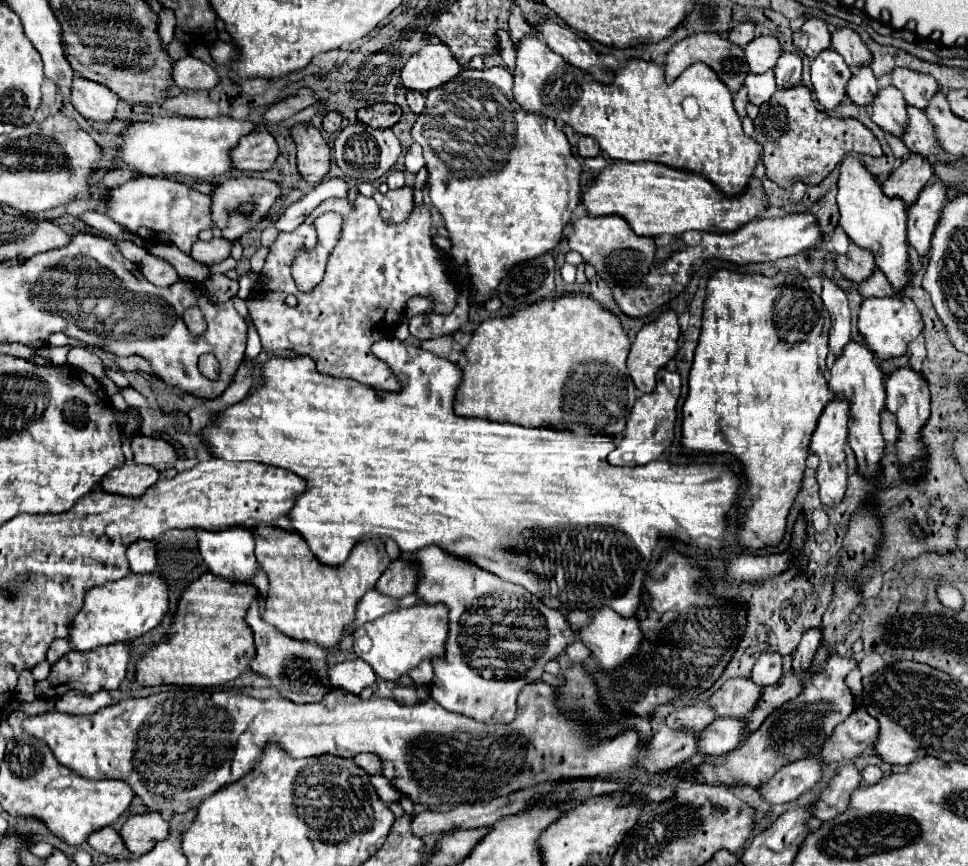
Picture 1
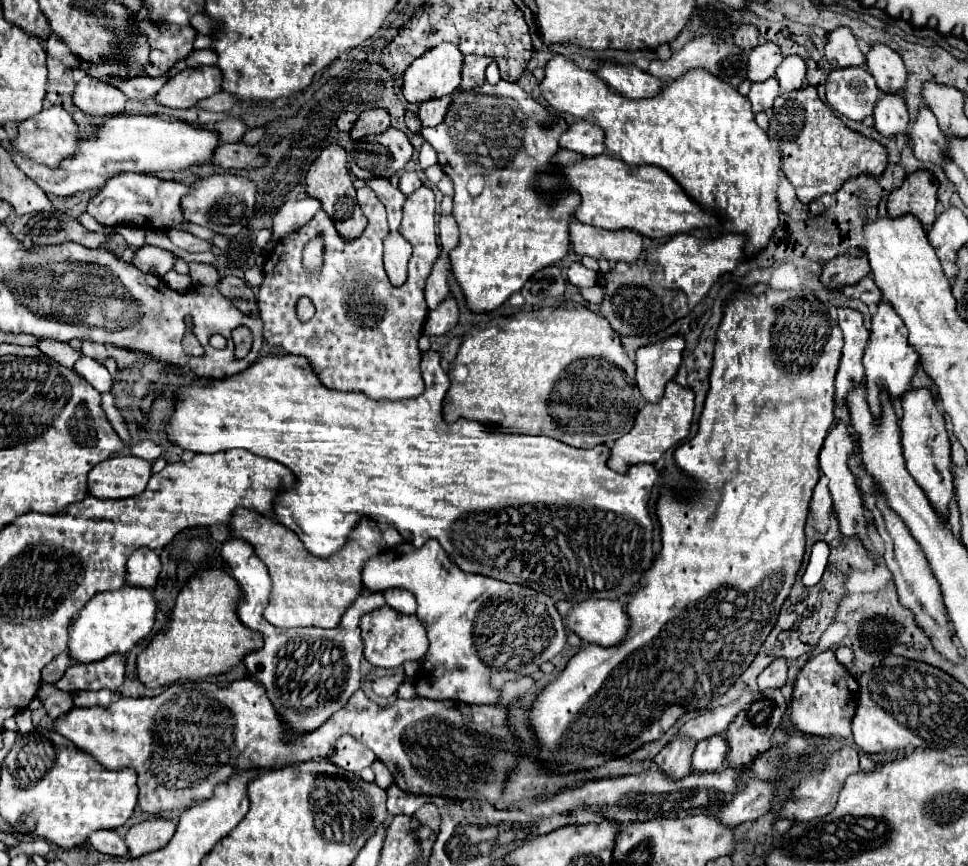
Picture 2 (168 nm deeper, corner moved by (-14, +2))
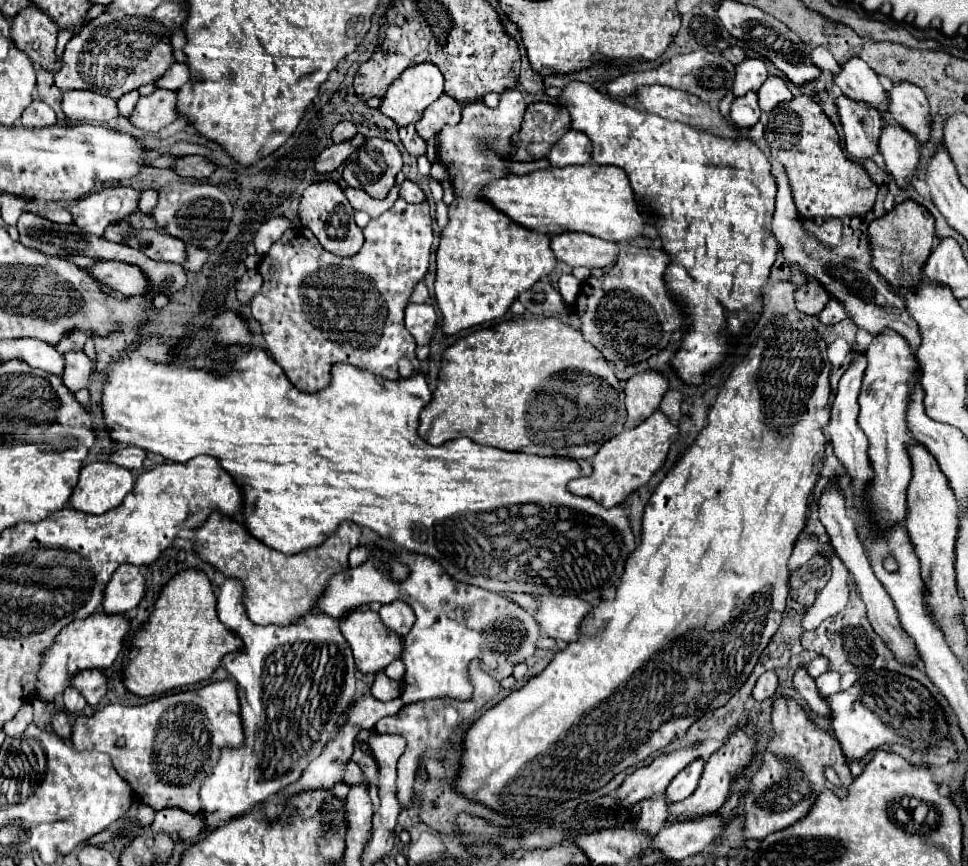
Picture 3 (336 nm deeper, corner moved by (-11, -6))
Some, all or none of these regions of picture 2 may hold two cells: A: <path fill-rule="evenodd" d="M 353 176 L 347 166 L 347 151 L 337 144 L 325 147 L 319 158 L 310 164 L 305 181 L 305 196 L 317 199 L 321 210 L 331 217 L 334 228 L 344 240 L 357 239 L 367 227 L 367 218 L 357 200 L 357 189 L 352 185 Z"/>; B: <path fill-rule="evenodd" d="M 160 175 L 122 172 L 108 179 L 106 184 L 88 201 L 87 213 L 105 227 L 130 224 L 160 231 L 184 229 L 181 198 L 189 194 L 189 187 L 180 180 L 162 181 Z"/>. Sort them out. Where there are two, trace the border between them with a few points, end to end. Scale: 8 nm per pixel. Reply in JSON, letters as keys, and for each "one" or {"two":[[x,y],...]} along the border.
{"A":"one","B":"one"}

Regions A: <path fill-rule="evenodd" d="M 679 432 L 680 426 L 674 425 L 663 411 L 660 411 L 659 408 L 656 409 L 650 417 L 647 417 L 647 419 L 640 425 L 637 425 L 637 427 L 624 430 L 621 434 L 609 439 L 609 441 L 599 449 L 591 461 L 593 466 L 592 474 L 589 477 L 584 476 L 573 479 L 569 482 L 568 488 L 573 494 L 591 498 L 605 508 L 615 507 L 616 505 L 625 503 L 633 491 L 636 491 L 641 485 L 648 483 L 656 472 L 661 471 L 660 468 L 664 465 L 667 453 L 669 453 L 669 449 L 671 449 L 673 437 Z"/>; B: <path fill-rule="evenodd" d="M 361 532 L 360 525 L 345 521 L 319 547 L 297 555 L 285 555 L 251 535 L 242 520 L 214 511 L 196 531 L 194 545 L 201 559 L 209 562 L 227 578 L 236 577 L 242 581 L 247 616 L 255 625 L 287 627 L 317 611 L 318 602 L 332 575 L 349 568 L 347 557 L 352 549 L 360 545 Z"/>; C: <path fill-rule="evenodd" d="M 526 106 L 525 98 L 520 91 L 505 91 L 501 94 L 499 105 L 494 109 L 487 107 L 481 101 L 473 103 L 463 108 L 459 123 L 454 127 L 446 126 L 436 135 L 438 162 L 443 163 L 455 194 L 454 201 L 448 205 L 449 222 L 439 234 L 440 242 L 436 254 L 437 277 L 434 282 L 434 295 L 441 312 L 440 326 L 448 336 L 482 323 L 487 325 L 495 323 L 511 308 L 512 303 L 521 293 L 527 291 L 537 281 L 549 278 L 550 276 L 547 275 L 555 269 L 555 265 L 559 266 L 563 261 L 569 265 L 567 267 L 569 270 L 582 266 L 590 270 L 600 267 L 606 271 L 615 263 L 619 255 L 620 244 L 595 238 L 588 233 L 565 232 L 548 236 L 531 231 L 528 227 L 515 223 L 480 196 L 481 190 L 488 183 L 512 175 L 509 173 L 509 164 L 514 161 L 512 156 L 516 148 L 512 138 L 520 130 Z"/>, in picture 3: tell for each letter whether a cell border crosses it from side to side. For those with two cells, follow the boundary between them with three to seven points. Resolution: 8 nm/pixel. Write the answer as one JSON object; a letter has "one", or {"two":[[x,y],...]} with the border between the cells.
{"A":"one","B":"one","C":{"two":[[550,236],[550,249],[560,263]]}}

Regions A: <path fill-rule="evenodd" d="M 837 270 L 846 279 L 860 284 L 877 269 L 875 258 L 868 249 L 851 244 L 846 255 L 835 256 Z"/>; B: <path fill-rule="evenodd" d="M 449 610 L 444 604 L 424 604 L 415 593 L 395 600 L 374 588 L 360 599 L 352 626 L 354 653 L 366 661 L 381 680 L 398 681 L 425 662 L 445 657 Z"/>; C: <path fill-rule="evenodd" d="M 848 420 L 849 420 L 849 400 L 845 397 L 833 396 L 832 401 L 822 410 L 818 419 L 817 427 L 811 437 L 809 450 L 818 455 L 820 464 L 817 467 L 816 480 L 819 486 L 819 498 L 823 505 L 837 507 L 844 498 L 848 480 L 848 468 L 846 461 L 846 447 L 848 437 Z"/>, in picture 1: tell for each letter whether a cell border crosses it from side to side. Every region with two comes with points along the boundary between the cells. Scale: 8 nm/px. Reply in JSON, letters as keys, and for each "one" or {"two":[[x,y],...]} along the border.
{"A":"one","B":{"two":[[418,602],[412,606],[397,609],[394,612],[387,612],[352,630]]},"C":"one"}

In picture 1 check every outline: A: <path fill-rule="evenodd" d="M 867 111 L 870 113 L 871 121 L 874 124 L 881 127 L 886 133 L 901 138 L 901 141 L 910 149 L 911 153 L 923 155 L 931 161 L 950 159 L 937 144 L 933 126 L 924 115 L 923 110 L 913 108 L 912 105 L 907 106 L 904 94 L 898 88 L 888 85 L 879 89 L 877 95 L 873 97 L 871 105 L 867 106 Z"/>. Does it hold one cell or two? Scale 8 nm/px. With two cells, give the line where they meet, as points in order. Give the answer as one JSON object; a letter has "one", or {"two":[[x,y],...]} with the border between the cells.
{"A":{"two":[[907,106],[907,120],[901,137]]}}

